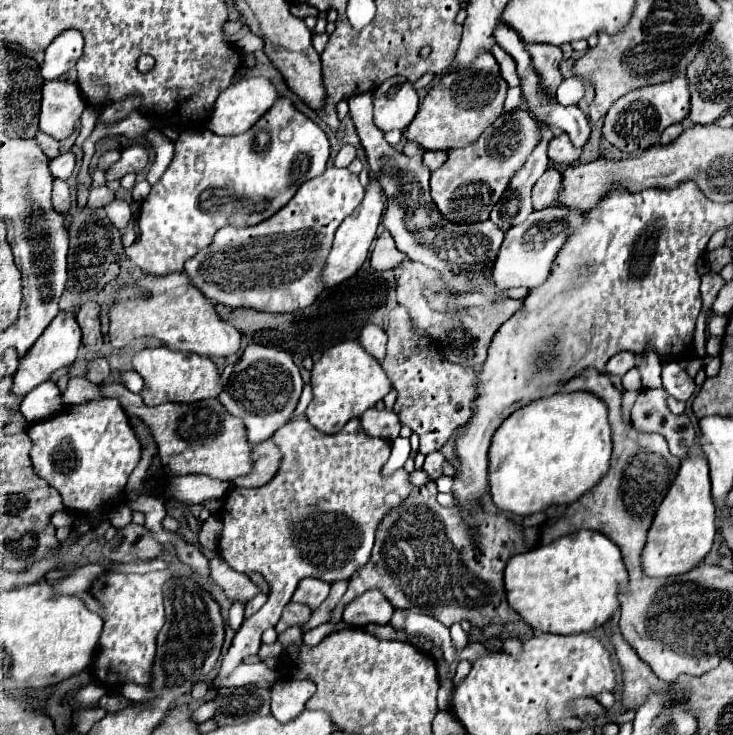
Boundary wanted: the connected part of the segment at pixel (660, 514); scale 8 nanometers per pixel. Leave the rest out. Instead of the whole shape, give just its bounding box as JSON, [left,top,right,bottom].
[641,456,715,578]

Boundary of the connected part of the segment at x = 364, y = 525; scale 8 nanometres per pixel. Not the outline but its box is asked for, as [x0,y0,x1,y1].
[219,418,413,678]

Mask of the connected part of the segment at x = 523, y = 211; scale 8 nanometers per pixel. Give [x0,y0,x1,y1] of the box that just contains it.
[491,122,555,232]

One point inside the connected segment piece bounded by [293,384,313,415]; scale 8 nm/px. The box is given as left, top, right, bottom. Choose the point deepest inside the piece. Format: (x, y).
(306, 397)

